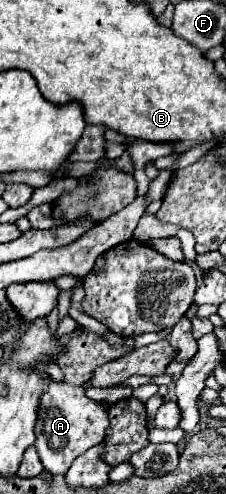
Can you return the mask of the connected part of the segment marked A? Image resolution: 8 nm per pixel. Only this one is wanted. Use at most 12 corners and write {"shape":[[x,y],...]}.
{"shape":[[48,382],[36,450],[66,474],[100,444],[108,410],[82,386]]}

